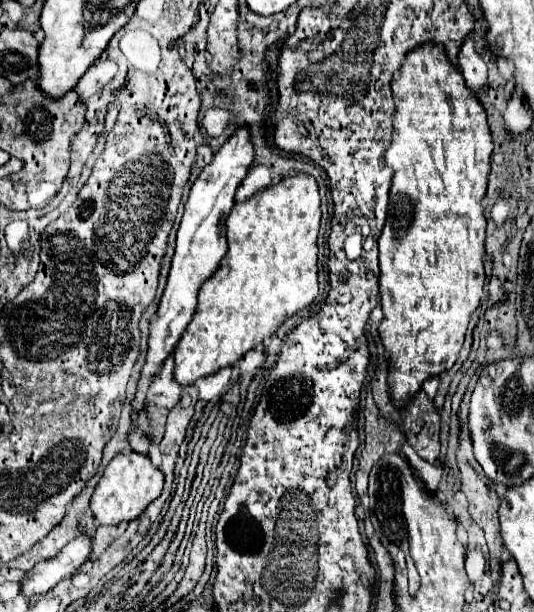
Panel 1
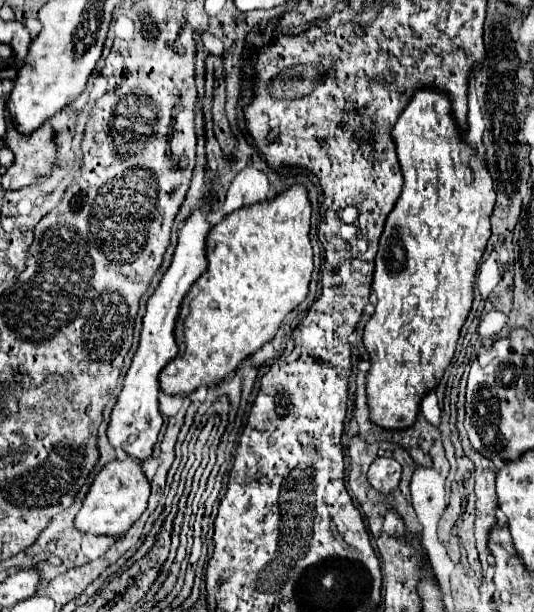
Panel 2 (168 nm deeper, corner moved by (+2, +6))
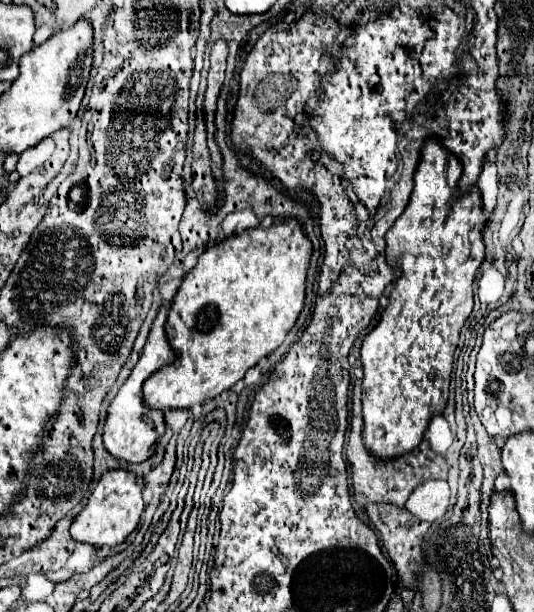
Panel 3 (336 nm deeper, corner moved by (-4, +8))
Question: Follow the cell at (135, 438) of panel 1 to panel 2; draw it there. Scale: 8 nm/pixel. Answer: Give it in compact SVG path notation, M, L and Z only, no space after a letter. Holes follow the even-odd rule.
M205 200L203 206L199 210L195 210L189 216L189 220L183 224L183 228L179 230L179 242L177 242L173 262L171 262L169 270L165 272L165 276L161 278L153 296L147 300L147 312L143 318L143 334L139 340L139 348L133 356L133 364L125 376L123 390L119 392L117 404L113 406L113 412L111 412L111 422L107 428L107 438L109 438L111 446L121 448L127 456L133 456L141 462L151 456L159 430L161 430L161 424L163 424L163 416L159 412L159 402L157 402L159 372L179 352L173 330L175 330L175 320L179 314L181 298L189 292L189 286L193 286L193 282L205 270L205 238L211 228L207 224L209 212L211 212L211 206L209 206L209 200Z

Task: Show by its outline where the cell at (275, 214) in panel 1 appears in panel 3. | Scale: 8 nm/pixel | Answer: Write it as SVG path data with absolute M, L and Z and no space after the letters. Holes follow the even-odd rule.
M297 218L271 224L269 228L259 224L251 232L239 232L239 236L227 236L227 240L207 246L173 298L165 330L177 358L175 364L157 370L143 384L147 406L159 410L191 408L207 398L215 398L239 382L263 356L279 348L305 304L305 278L311 252L313 244Z

